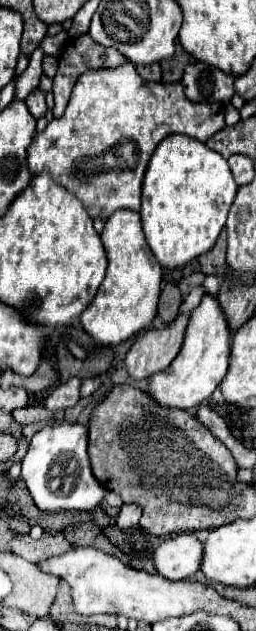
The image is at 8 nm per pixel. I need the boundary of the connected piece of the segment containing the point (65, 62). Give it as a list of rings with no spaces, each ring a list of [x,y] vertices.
[[[81,34],[71,40],[67,50],[59,58],[59,70],[53,78],[55,108],[53,114],[59,118],[67,106],[75,80],[91,68],[115,68],[125,62],[125,56],[115,48],[103,48],[89,34]]]

